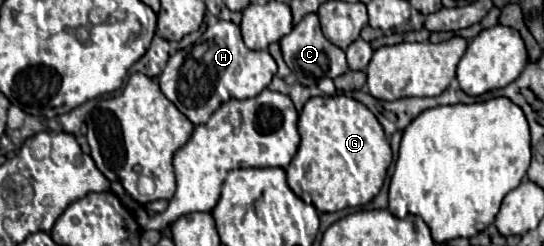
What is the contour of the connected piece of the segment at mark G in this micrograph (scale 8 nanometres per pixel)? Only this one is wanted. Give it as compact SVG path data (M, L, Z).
M345 94L307 100L299 114L299 148L285 168L291 190L319 212L363 206L381 190L393 160L389 140L375 114Z

